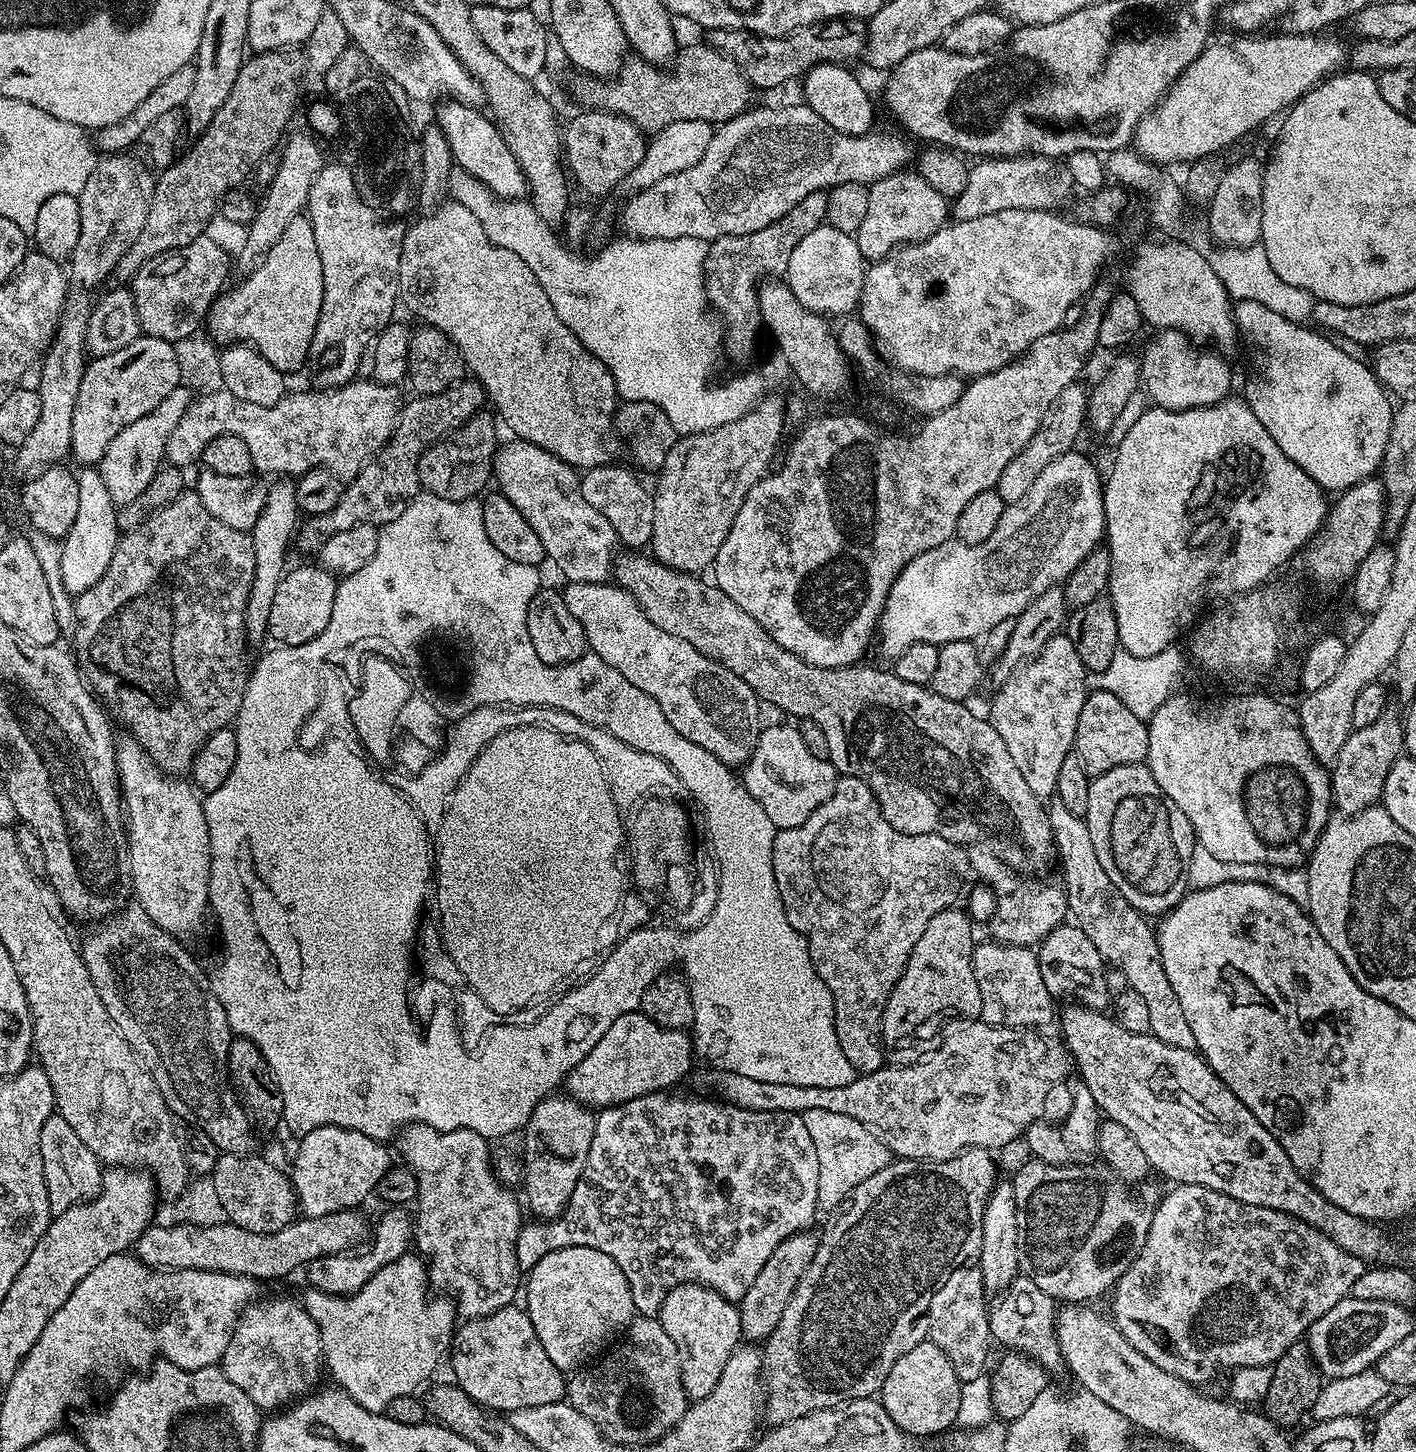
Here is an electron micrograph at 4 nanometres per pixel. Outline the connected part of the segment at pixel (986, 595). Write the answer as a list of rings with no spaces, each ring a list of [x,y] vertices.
[[[1073,450],[1062,454],[1058,458],[1054,458],[1054,462],[1050,462],[1050,466],[1046,466],[1046,470],[1042,470],[1042,474],[1038,474],[1038,478],[1034,480],[1030,486],[1030,490],[1021,500],[1013,500],[1005,507],[1002,518],[998,521],[998,526],[994,529],[994,534],[990,534],[990,538],[986,538],[986,542],[981,544],[963,544],[961,540],[947,540],[942,546],[934,546],[930,550],[926,550],[922,554],[918,554],[918,558],[914,558],[904,567],[898,574],[898,578],[890,586],[888,597],[884,603],[884,609],[880,615],[878,625],[878,644],[880,640],[880,652],[888,659],[888,662],[895,662],[902,654],[902,650],[906,650],[909,646],[914,646],[914,642],[930,642],[937,646],[941,644],[949,644],[950,642],[958,642],[959,640],[979,641],[981,637],[1002,623],[1004,619],[1010,619],[1017,616],[1019,612],[1024,612],[1026,606],[1030,606],[1030,602],[1034,602],[1034,598],[1038,598],[1038,594],[1042,594],[1042,590],[1050,590],[1051,588],[1063,585],[1068,579],[1069,574],[1078,566],[1078,562],[1085,560],[1095,548],[1101,547],[1102,541],[1105,539],[1106,529],[1104,527],[1104,480],[1102,472],[1099,472],[1086,457],[1080,453],[1080,450]]]

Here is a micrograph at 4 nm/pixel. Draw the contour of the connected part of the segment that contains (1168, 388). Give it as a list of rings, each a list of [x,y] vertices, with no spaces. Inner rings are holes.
[[[1161,328],[1152,335],[1156,336],[1149,338],[1139,362],[1143,391],[1155,407],[1181,412],[1229,399],[1232,372],[1218,353],[1207,352],[1207,347],[1197,346],[1176,328]]]

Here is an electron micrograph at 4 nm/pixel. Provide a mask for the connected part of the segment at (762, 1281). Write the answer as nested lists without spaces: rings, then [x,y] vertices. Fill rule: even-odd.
[[[812,1230],[799,1232],[778,1242],[778,1250],[774,1250],[774,1254],[766,1258],[766,1266],[758,1270],[758,1278],[754,1278],[754,1286],[750,1286],[750,1290],[746,1290],[746,1294],[738,1301],[740,1334],[745,1341],[767,1341],[774,1326],[778,1326],[779,1320],[782,1319],[782,1310],[786,1310],[786,1302],[790,1302],[798,1282],[802,1282],[802,1274],[806,1274],[806,1266],[814,1262],[814,1254],[819,1245],[819,1235]]]

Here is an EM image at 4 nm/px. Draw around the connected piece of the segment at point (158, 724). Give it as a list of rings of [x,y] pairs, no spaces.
[[[186,490],[177,500],[170,502],[170,506],[150,514],[142,526],[123,533],[116,543],[114,558],[110,558],[110,566],[106,566],[106,574],[102,574],[102,578],[98,578],[90,590],[75,597],[74,659],[79,671],[86,677],[91,691],[109,709],[116,708],[117,718],[128,727],[127,735],[144,747],[148,757],[159,766],[161,772],[173,778],[183,777],[191,769],[193,758],[214,730],[227,728],[236,719],[250,675],[250,645],[244,635],[244,615],[253,580],[254,542],[251,535],[242,530],[234,530],[234,526],[226,526],[226,522],[218,522],[218,518],[214,518],[214,514],[202,506],[195,490]]]

